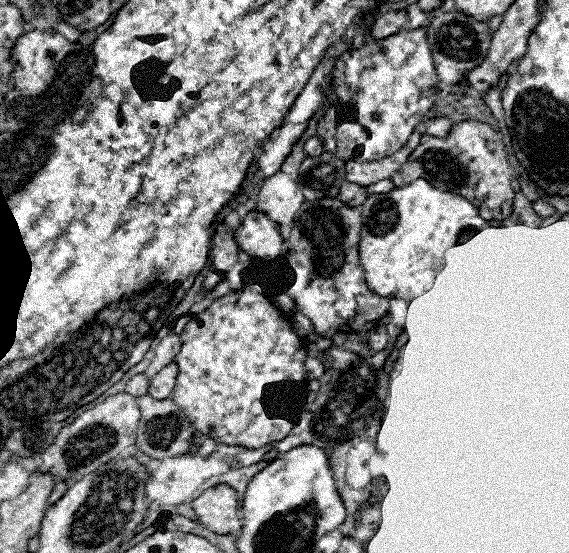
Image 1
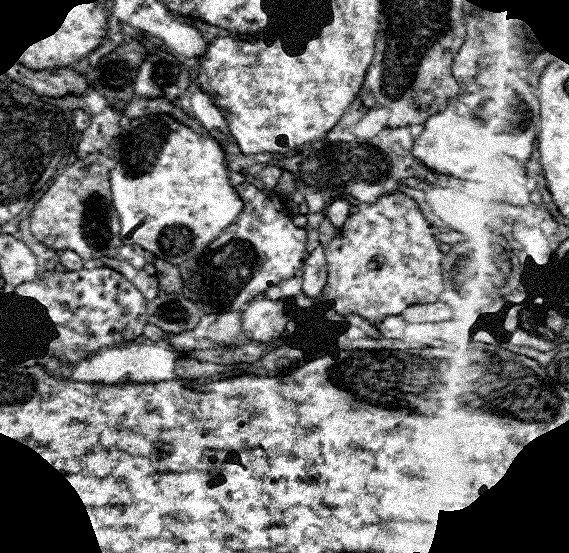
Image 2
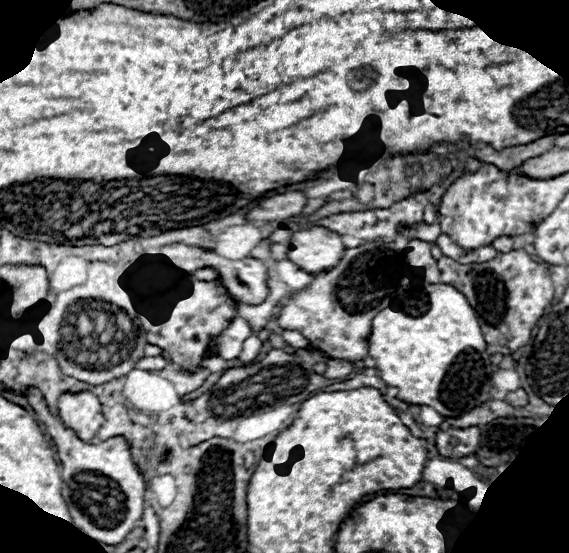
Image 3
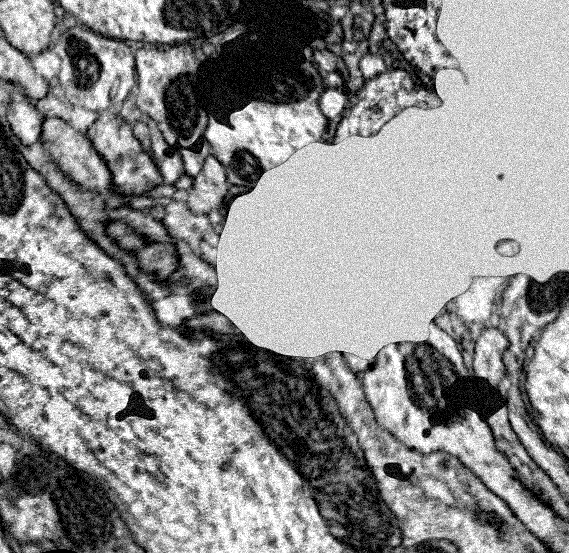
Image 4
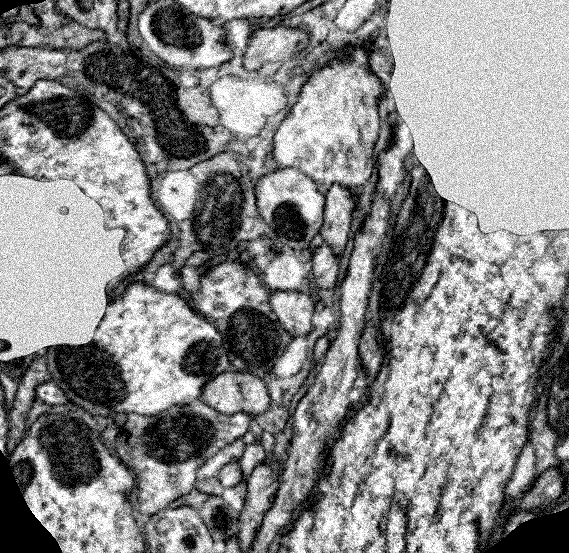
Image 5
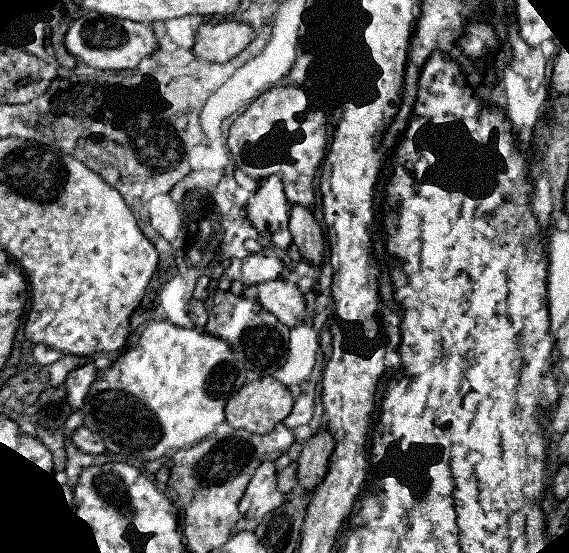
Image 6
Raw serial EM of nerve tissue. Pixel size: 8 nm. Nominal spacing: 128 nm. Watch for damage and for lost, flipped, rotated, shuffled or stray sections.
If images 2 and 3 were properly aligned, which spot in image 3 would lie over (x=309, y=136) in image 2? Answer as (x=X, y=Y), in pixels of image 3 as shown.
(x=300, y=417)

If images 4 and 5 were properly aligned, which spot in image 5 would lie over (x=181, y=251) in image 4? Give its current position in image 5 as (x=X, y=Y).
(x=306, y=401)

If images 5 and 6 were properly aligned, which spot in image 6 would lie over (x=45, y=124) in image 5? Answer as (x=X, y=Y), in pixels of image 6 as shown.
(x=12, y=189)

